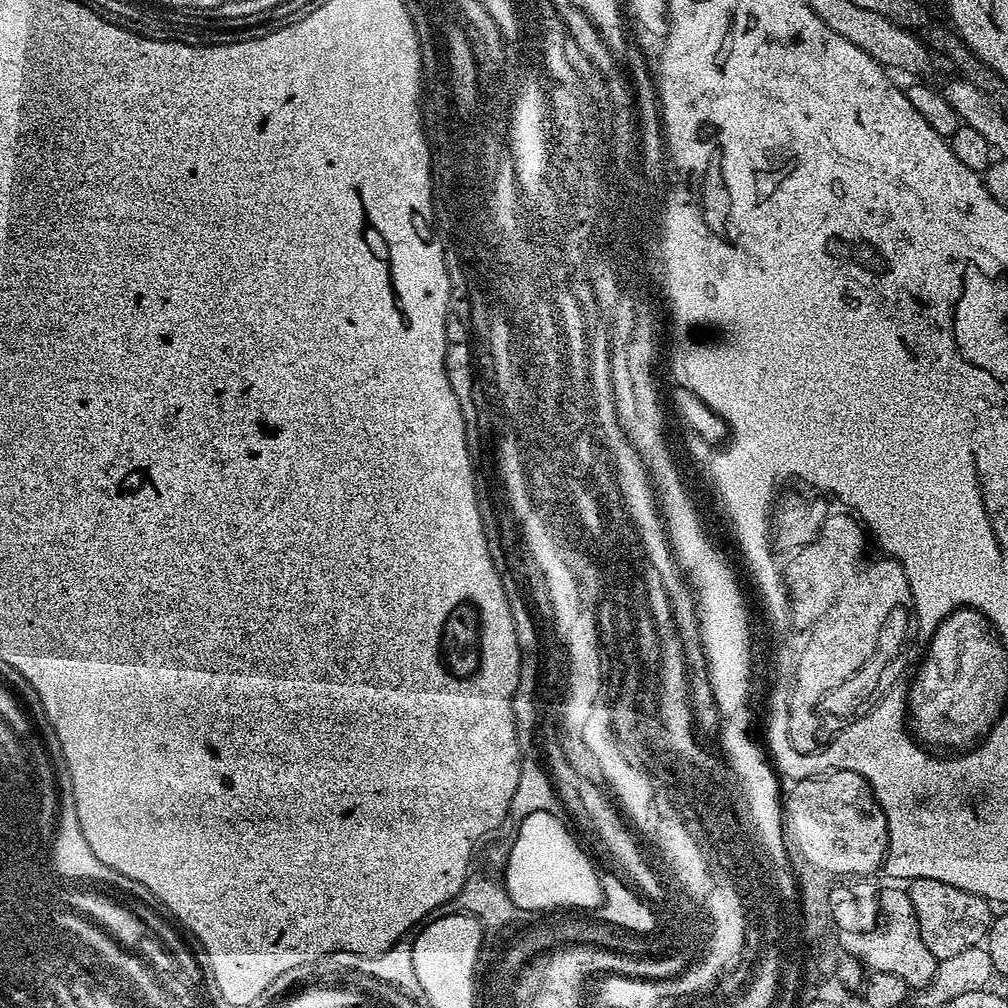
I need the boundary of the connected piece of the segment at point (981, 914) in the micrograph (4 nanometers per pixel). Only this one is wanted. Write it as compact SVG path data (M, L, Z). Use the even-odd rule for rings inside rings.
M918 878L911 881L907 885L906 894L914 906L922 942L926 942L926 950L930 950L930 954L934 954L937 961L954 958L954 954L962 954L962 950L975 948L985 943L988 928L994 919L994 908L989 901L982 899L978 894L958 890L958 886L946 886L946 882L934 882L934 878Z

